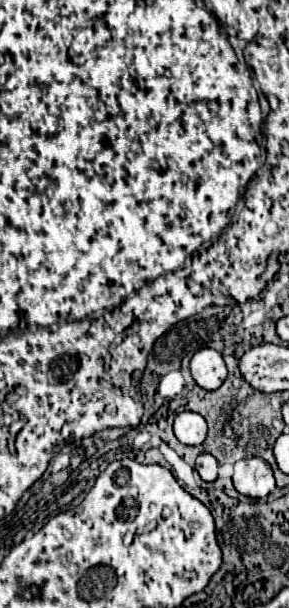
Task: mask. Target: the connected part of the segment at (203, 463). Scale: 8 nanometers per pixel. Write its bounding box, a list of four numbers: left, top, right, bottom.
[197,454,217,482]

